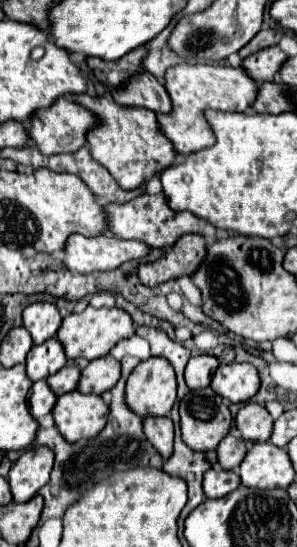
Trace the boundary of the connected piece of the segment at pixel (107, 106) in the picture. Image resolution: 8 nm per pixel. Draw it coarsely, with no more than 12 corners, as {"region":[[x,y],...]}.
{"region":[[73,97],[99,117],[87,143],[121,189],[175,163],[155,113]]}

